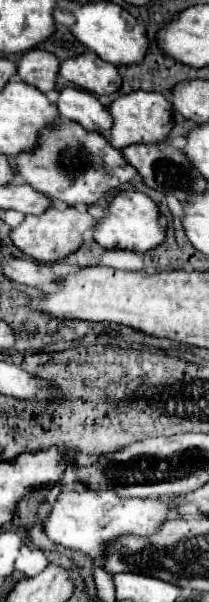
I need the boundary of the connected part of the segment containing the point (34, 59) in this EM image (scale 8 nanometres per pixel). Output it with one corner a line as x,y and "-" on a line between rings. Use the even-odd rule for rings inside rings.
28,50
18,62
18,76
26,84
38,88
40,92
48,92
54,88
58,72
56,56
46,50

